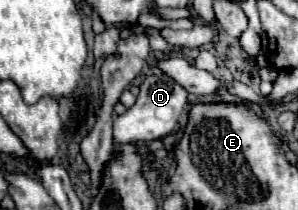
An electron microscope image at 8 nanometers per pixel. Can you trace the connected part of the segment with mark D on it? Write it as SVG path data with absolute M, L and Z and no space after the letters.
M152 73L140 85L140 95L136 103L124 113L118 115L114 121L114 143L138 143L138 141L152 141L170 135L188 103L188 93L166 73Z

